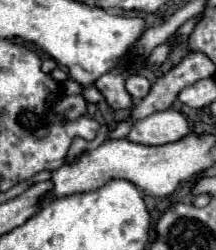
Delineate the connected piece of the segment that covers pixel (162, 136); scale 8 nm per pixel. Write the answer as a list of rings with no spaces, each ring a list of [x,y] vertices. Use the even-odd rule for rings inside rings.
[[[169,109],[169,111],[153,113],[143,121],[137,121],[131,133],[127,135],[127,139],[143,145],[163,145],[163,143],[179,141],[187,133],[189,133],[189,125],[185,117],[179,111]]]

